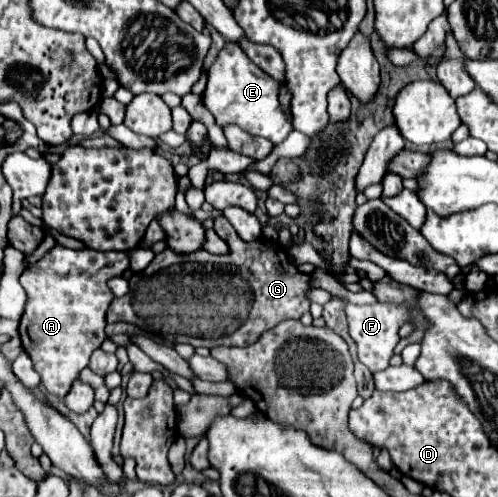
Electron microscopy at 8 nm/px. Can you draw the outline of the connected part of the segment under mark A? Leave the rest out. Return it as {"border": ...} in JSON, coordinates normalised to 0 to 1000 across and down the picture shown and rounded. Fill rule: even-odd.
{"border":[[[112,493],[40,553],[40,573],[56,590],[40,678],[96,791],[133,799],[145,767],[213,682],[213,622],[229,602],[213,565],[245,553],[257,537],[261,517],[253,505],[137,501]]]}

